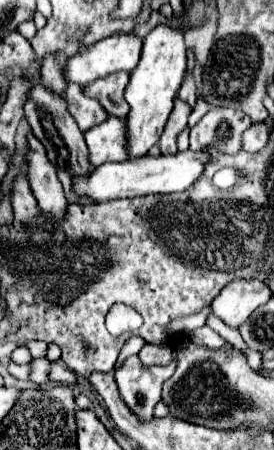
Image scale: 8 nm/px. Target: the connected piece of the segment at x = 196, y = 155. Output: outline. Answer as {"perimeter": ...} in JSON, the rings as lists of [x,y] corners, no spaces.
{"perimeter":[[[186,149],[176,155],[138,157],[138,159],[128,159],[124,163],[106,163],[106,165],[96,167],[86,177],[74,177],[74,191],[80,197],[90,197],[98,203],[112,201],[112,199],[130,199],[130,197],[140,197],[140,195],[182,193],[190,189],[202,177],[208,161],[210,161],[210,153]]]}

